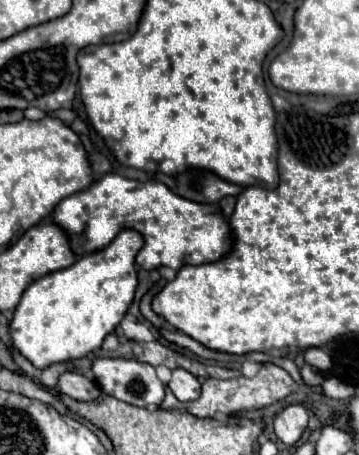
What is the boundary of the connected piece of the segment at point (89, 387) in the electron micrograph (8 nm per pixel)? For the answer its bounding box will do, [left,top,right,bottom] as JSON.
[59,372,101,402]

